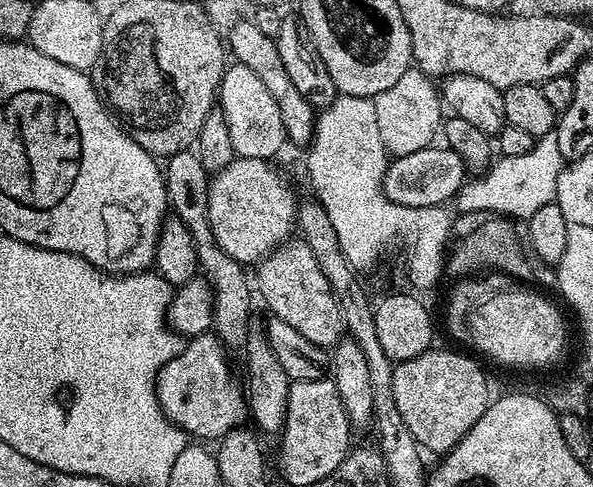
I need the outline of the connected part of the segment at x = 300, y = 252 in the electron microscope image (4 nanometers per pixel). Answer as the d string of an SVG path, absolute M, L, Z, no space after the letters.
M286 240L261 259L255 278L255 290L261 293L265 306L272 317L291 324L295 332L307 336L311 344L332 348L342 341L346 333L344 316L341 314L340 300L332 290L315 255L302 240Z

